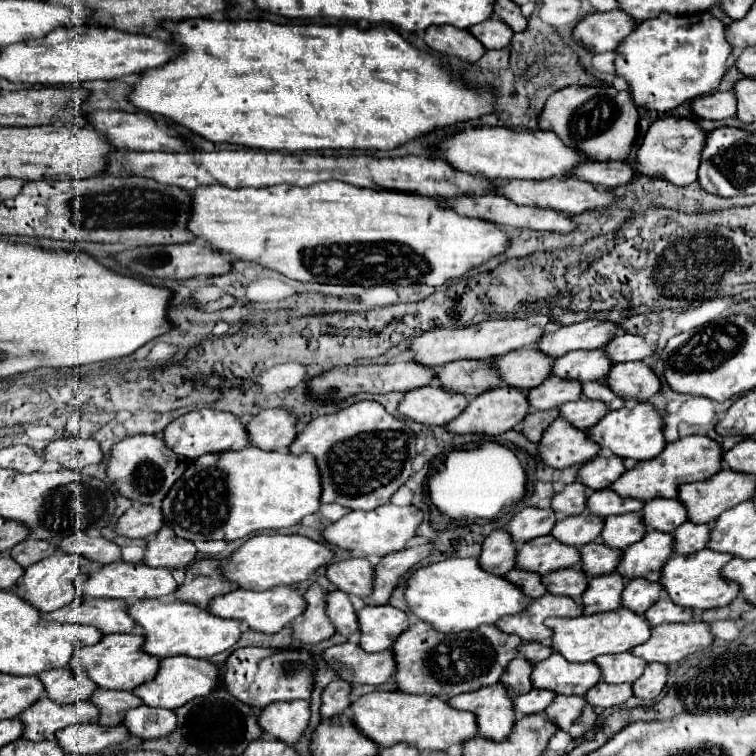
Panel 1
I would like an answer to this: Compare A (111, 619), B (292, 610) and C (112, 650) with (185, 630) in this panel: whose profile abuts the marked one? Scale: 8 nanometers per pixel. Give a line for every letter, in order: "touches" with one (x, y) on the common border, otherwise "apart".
A: touches (132, 618)
B: touches (224, 617)
C: touches (143, 644)

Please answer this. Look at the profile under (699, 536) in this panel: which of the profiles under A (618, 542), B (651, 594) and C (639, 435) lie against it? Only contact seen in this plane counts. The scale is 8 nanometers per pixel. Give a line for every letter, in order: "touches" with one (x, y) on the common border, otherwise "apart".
A: apart
B: apart
C: apart

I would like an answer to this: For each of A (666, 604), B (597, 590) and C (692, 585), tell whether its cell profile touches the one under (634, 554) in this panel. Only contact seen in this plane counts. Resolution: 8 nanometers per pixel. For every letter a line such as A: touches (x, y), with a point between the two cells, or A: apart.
A: apart
B: touches (621, 574)
C: touches (664, 565)

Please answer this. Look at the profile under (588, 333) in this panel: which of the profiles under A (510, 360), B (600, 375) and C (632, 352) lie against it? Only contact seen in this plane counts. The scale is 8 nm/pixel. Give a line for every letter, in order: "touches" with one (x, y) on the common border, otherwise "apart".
A: touches (545, 353)
B: touches (578, 349)
C: touches (608, 341)

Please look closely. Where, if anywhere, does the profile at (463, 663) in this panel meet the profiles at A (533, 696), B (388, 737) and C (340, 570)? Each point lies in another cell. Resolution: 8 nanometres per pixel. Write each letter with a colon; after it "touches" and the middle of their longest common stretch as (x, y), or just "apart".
A: apart
B: touches (423, 693)
C: apart

